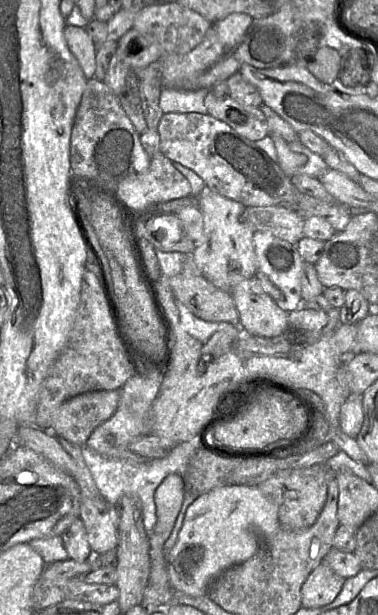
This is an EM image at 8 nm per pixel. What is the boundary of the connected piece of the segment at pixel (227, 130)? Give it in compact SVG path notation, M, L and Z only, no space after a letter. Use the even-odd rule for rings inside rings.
M167 113L160 119L157 132L161 152L172 162L193 170L208 190L240 203L245 208L282 206L298 212L300 191L255 142L234 132L227 124L209 114Z

